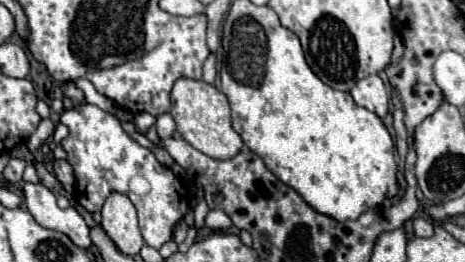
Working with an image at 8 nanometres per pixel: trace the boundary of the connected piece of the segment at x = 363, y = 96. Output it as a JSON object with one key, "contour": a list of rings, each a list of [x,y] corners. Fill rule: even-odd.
{"contour":[[[377,74],[359,80],[351,88],[351,96],[359,106],[375,112],[379,118],[385,118],[389,112],[389,94],[383,80]]]}

